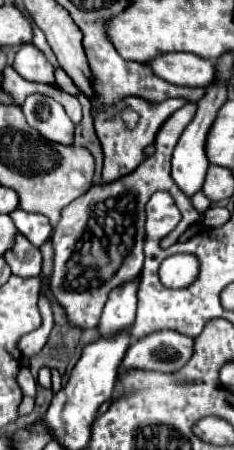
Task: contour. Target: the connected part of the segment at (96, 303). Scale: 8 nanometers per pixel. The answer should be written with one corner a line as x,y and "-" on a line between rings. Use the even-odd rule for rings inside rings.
185,104
181,110
171,114
165,120
163,128
159,128
157,132
153,156
143,160
131,174
125,174
107,184
93,184
89,192
81,194
61,212
61,222
57,224
53,234
55,258
49,288
59,304
65,308
67,318
79,328
95,328
99,324
99,316
103,312
109,292
141,272
145,260
145,204
149,202
151,194
155,194
157,190
169,192
177,208
181,210
181,222
171,234
167,234
159,242
161,248
169,248
171,244
175,244
191,224
199,222
199,212
193,208
185,192
181,192
181,188
173,184
171,178
173,148
181,132
193,120
195,112
197,104

